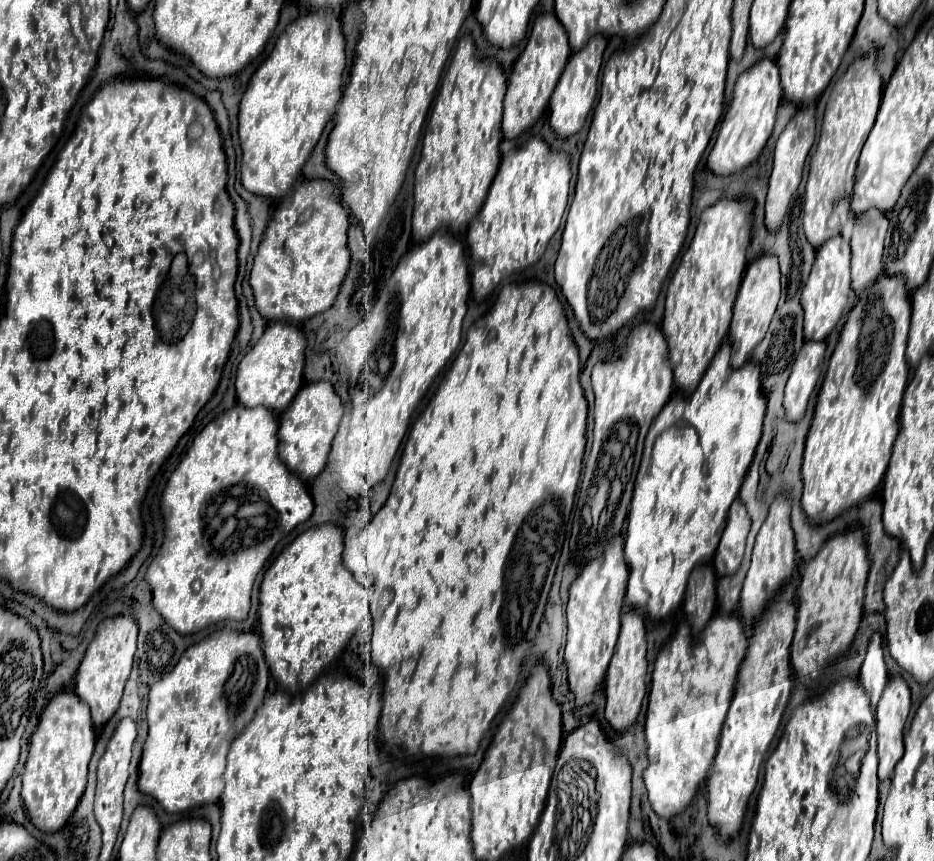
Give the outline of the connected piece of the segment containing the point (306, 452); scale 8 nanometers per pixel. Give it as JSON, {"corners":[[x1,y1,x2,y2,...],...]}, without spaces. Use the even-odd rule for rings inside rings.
{"corners":[[314,381,304,385,288,409,280,415,280,429,278,429,278,455,288,469,300,473,302,479,314,479,326,465,328,451,332,439,338,431,338,423,344,415,344,407,340,397,334,393,334,387,328,381]]}

